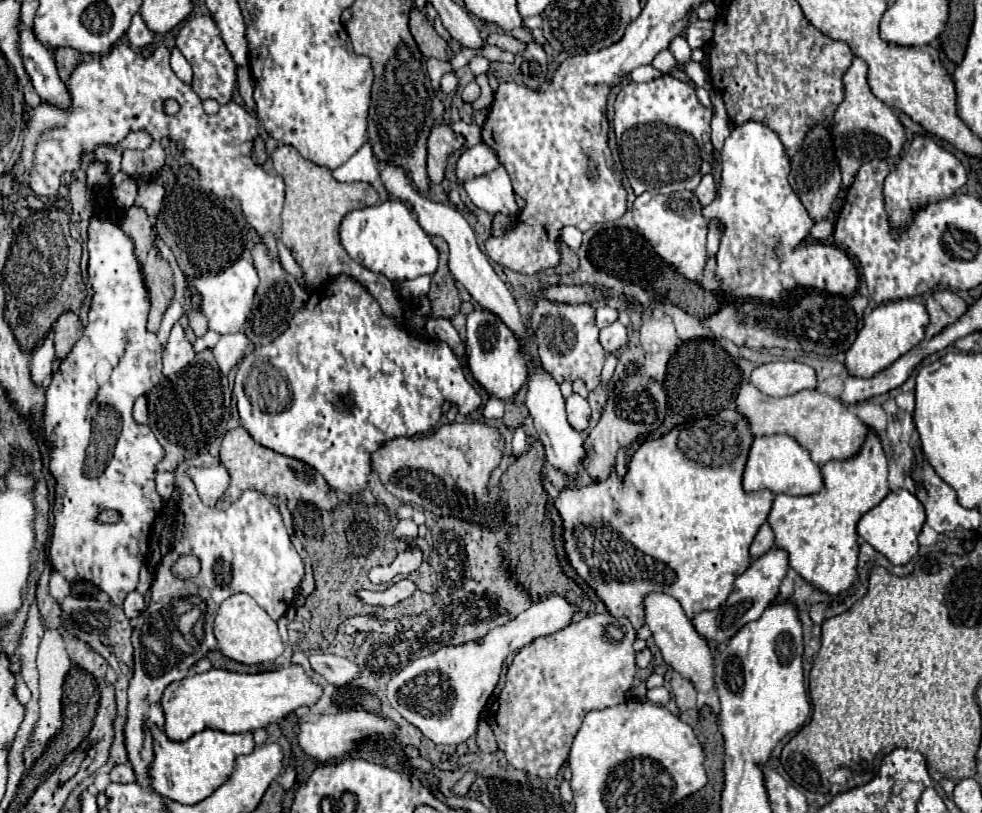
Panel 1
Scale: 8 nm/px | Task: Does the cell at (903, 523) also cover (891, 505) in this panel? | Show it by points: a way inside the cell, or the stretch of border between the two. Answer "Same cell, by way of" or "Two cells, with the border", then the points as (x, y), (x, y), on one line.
Same cell, by way of (896, 514)

